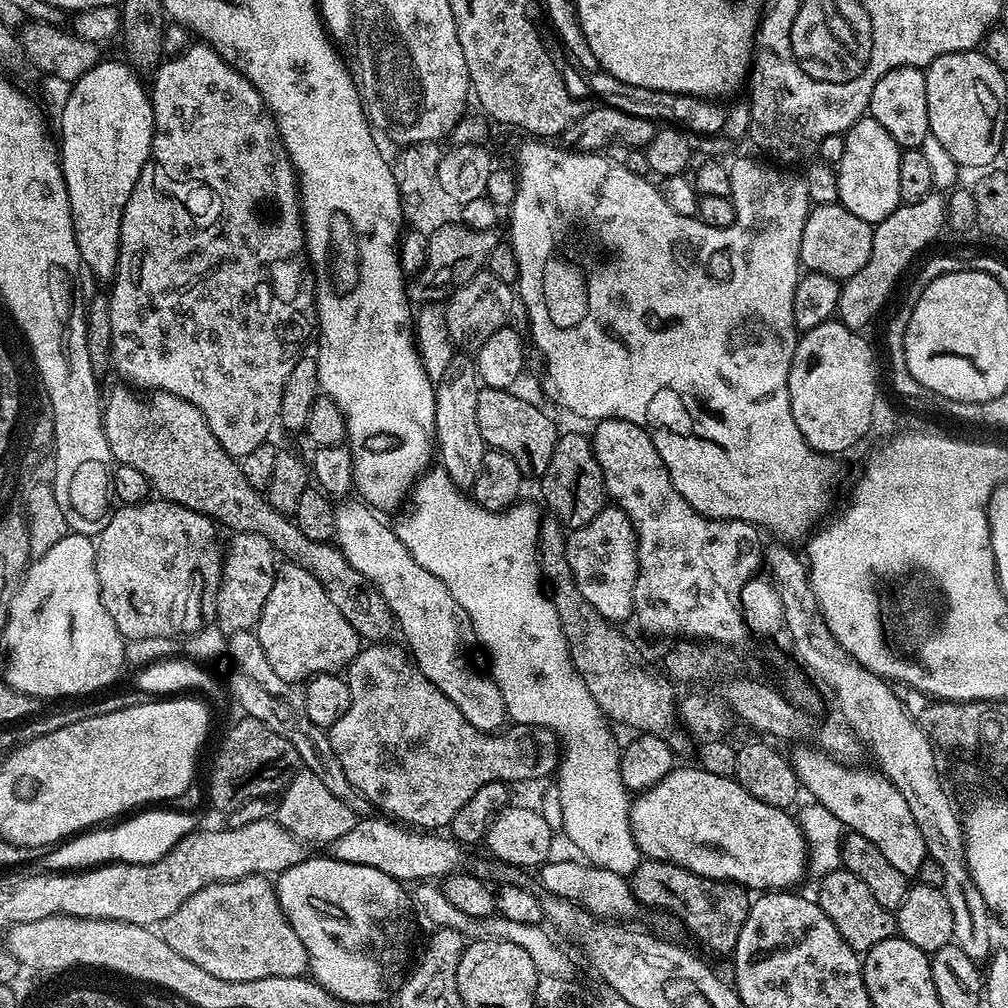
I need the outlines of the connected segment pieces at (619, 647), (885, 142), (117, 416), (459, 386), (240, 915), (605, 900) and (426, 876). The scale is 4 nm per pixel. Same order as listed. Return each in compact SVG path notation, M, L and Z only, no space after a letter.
M545 515L540 521L538 552L540 570L550 589L554 610L558 610L558 622L562 622L562 634L568 643L572 661L594 702L598 702L609 721L629 724L640 734L663 736L673 752L683 754L688 748L690 736L677 720L678 695L672 689L673 681L659 667L651 668L636 649L635 642L626 633L619 632L615 623L598 614L586 598L582 598L570 568L568 532L555 515Z
M861 116L854 126L843 133L844 149L840 152L840 164L836 168L836 185L840 199L838 203L850 214L858 214L870 225L877 225L899 208L898 162L902 149L886 134L883 126L873 116Z
M124 387L128 388L112 388L109 392L107 389L106 399L102 404L106 442L110 442L112 458L116 464L134 466L134 470L142 470L142 474L146 474L149 485L154 489L157 497L211 516L223 527L225 524L226 527L233 528L231 530L233 533L263 532L281 557L287 558L291 563L302 565L314 574L314 578L318 578L318 582L322 582L330 602L334 602L334 606L342 610L342 618L346 618L346 622L354 626L361 641L388 642L393 639L392 631L394 633L397 631L398 617L392 613L386 598L382 598L376 585L371 584L362 574L358 574L358 570L354 570L350 562L346 562L346 558L335 543L306 538L306 534L298 530L296 521L291 515L277 512L276 507L268 501L267 495L261 489L250 486L250 482L246 482L246 474L242 474L240 469L240 460L231 456L220 445L218 438L214 438L198 406L186 402L186 398L178 398L169 392L152 390L147 394L141 394L135 387Z
M460 357L453 359L451 370L435 387L435 428L438 456L442 458L440 464L461 490L474 487L488 451L478 423L478 394L481 387L475 365L469 359L466 361Z
M247 876L230 882L206 886L202 890L198 890L198 894L194 894L194 898L188 898L186 902L182 902L182 906L178 906L178 910L174 914L170 914L170 922L172 922L170 928L162 928L162 935L170 946L170 950L182 954L182 958L190 958L190 962L194 962L194 966L202 966L202 970L214 974L214 978L226 978L230 982L250 982L254 978L303 976L309 971L306 946L302 946L302 938L298 938L298 934L294 934L294 926L290 926L290 922L284 917L284 911L276 897L275 883L268 876Z
M549 859L547 864L541 864L538 869L540 884L545 888L545 893L579 904L593 916L608 922L624 922L627 921L627 916L635 914L638 901L632 893L631 883L625 877L614 874L614 870L595 868L593 864L581 862L579 859L556 859Z
M371 816L357 819L353 828L333 842L330 846L332 859L374 866L374 870L382 870L382 874L390 874L390 878L401 882L436 882L461 871L460 863L464 860L460 853L462 845L451 835L437 834L432 830L413 830L391 818Z

